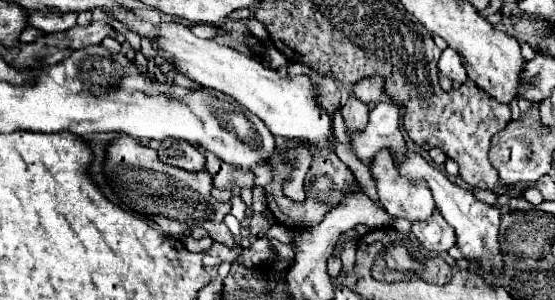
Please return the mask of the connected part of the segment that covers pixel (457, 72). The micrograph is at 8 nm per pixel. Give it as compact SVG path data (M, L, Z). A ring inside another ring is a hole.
M446 48L444 52L442 52L442 58L438 60L438 70L440 70L440 74L442 76L446 76L446 78L450 78L452 82L466 82L466 70L464 70L464 64L462 64L462 60L460 60L460 56L458 56L458 52L454 52L452 48Z

